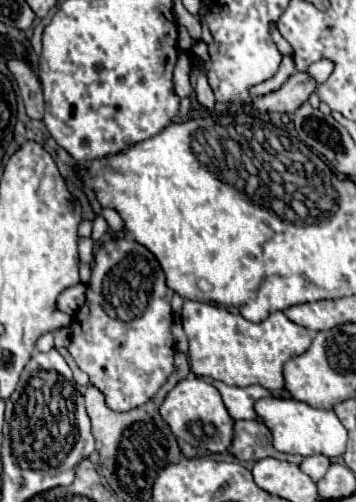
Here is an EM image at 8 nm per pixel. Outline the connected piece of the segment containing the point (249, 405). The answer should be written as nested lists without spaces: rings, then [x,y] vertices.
[[[212,381],[216,385],[216,389],[222,395],[222,401],[228,409],[228,413],[234,419],[260,419],[258,413],[254,411],[254,403],[262,397],[280,397],[280,399],[292,399],[290,393],[286,389],[282,389],[280,393],[272,393],[268,389],[264,389],[262,385],[248,385],[248,387],[230,387],[226,383],[220,381]]]

